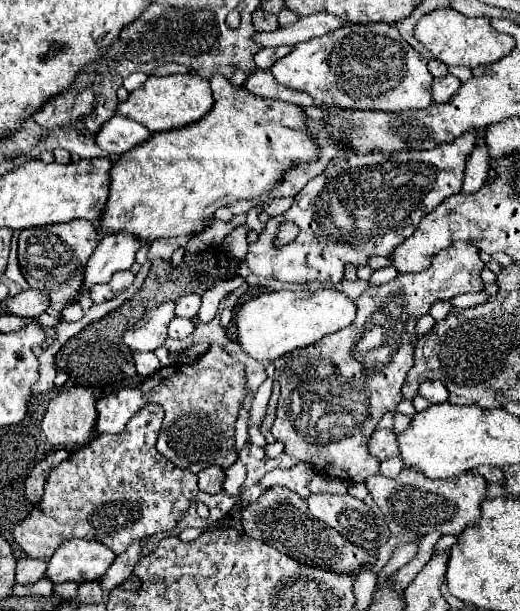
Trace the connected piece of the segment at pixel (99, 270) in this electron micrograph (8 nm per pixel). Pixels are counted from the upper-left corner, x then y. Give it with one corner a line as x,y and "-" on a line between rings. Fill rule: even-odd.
106,234
102,242
98,242
86,264
84,288
80,294
86,294
98,282
110,282
112,274
118,270
130,270
136,252
142,246
150,246
142,238
134,238
134,234

